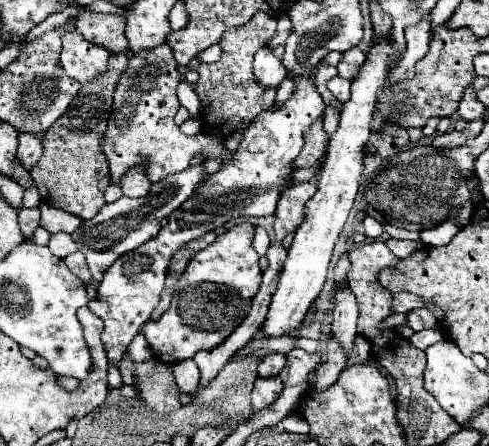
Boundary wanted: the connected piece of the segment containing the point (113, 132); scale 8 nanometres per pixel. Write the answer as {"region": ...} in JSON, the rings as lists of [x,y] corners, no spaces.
{"region":[[[168,44],[140,50],[138,54],[128,58],[126,72],[116,84],[108,130],[102,138],[104,154],[110,164],[110,186],[104,192],[106,202],[116,202],[118,198],[122,198],[118,182],[128,172],[128,168],[140,162],[146,162],[146,174],[150,182],[160,182],[170,174],[186,170],[192,156],[198,152],[204,152],[208,158],[216,158],[222,162],[228,162],[232,158],[232,152],[224,152],[224,142],[218,142],[218,138],[210,138],[202,131],[194,136],[184,136],[180,132],[174,122],[174,116],[180,108],[176,96],[180,80],[182,74],[176,70],[176,60]]]}

